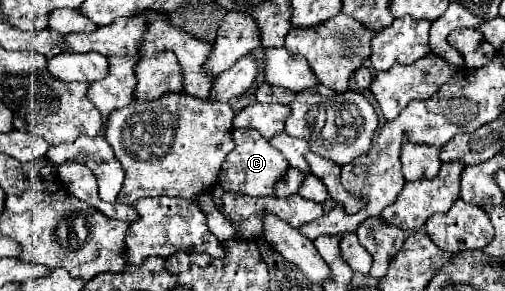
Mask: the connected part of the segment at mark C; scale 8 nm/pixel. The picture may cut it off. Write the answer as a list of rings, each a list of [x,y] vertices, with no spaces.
[[[234,130],[232,138],[236,142],[236,148],[226,156],[218,174],[218,182],[222,184],[222,188],[228,192],[242,192],[250,196],[272,194],[274,182],[278,182],[278,178],[282,178],[288,168],[286,158],[276,148],[272,148],[268,140],[262,138],[256,130]]]

